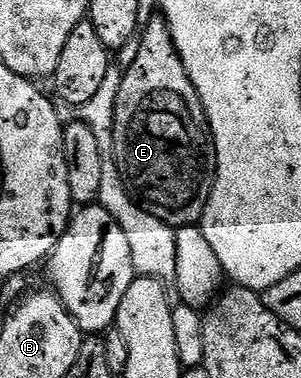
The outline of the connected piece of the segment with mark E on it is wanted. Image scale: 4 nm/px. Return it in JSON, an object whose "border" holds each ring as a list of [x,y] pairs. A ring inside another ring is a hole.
{"border":[[[163,17],[152,18],[150,24],[143,27],[139,40],[138,56],[134,56],[134,64],[123,71],[118,88],[112,125],[111,161],[116,162],[114,170],[122,179],[123,189],[150,216],[173,228],[195,226],[203,219],[204,209],[212,195],[212,185],[216,179],[216,143],[212,140],[212,130],[208,127],[202,100],[182,64]]]}

